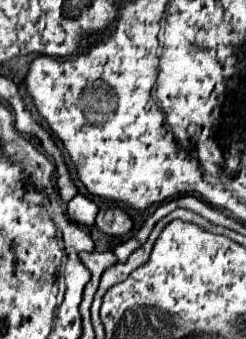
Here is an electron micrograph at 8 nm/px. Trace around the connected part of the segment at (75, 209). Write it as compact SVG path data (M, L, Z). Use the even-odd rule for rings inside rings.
M75 195L69 203L67 203L67 215L75 221L75 223L81 223L81 225L87 225L87 227L93 227L95 225L95 217L99 213L99 207L95 201L91 201L89 197L85 195Z

